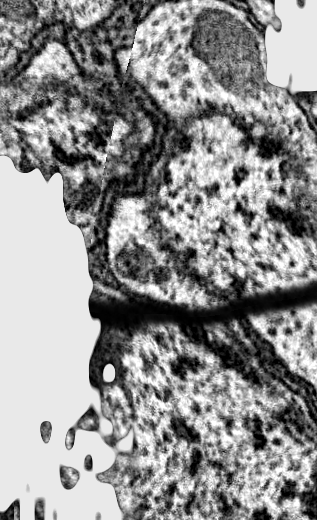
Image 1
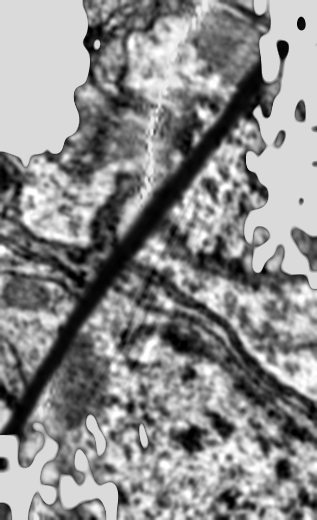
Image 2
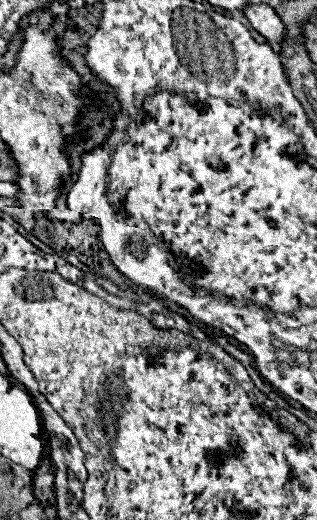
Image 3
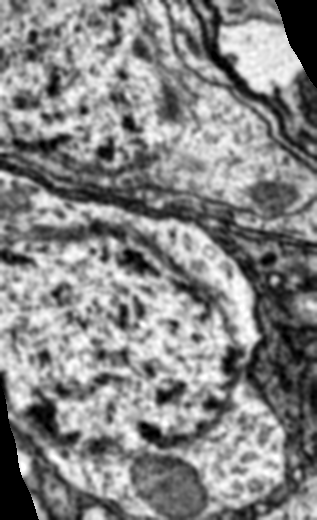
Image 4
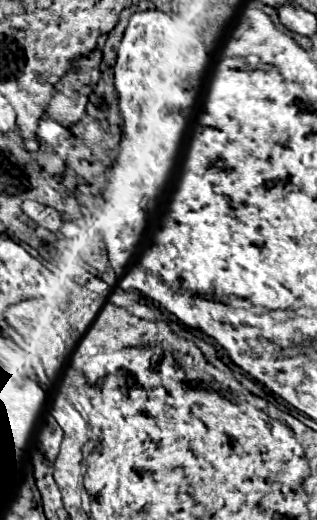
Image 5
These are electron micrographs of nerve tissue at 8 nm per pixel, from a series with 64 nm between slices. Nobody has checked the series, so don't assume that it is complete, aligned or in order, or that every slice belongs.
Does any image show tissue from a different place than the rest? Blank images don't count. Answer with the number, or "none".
none

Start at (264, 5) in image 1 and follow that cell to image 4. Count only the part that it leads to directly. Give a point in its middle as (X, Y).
(98, 517)

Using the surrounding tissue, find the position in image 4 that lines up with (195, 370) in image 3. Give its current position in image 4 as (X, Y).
(104, 159)

